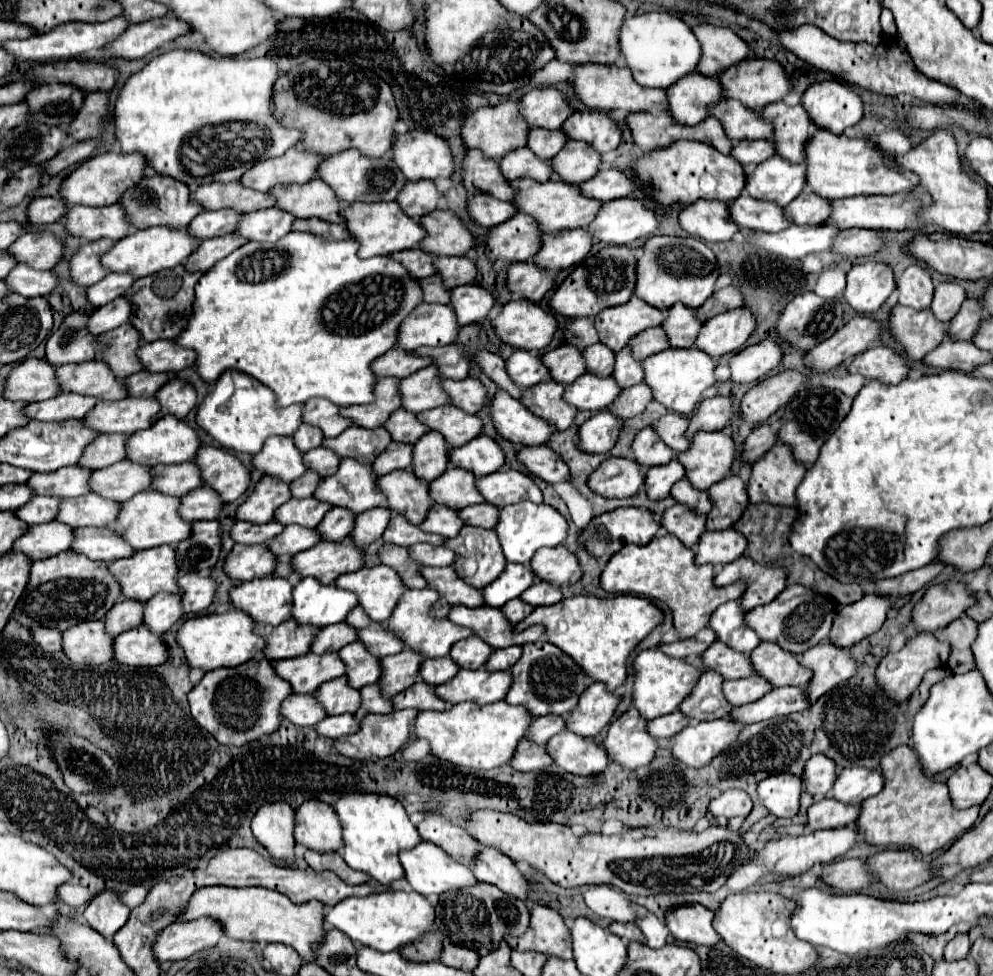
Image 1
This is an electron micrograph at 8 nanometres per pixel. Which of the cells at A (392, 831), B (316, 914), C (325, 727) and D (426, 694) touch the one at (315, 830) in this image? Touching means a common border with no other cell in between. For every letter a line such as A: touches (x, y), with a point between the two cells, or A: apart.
A: touches (341, 827)
B: apart
C: apart
D: apart

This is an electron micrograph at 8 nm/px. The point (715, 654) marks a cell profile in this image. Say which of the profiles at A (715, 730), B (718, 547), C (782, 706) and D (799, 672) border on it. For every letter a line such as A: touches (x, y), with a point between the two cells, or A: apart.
A: apart
B: apart
C: apart
D: touches (751, 664)

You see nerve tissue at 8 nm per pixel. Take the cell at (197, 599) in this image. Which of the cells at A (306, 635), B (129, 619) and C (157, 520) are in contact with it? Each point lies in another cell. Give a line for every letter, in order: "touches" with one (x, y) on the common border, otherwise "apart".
A: apart
B: apart
C: apart

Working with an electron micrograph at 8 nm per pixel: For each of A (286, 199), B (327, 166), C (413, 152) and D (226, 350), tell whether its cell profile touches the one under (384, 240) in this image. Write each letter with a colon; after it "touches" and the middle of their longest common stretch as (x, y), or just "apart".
A: touches (341, 215)
B: touches (370, 202)
C: apart
D: touches (360, 256)

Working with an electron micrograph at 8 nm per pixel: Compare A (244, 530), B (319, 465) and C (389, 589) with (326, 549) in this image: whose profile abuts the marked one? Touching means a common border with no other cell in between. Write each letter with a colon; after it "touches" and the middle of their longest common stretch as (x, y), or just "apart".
A: apart
B: apart
C: touches (347, 572)

